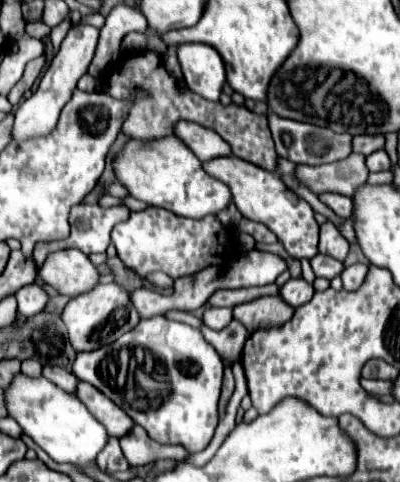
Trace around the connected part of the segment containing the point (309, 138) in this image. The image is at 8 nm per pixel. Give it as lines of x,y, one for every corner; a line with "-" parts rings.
277,114
269,116
269,128
271,128
273,140
275,140
277,154
295,164
321,166
321,164
343,160
345,156
351,154
351,136
349,134
335,134
335,132
329,132
329,128
319,128
315,124
297,122
297,120
285,120

